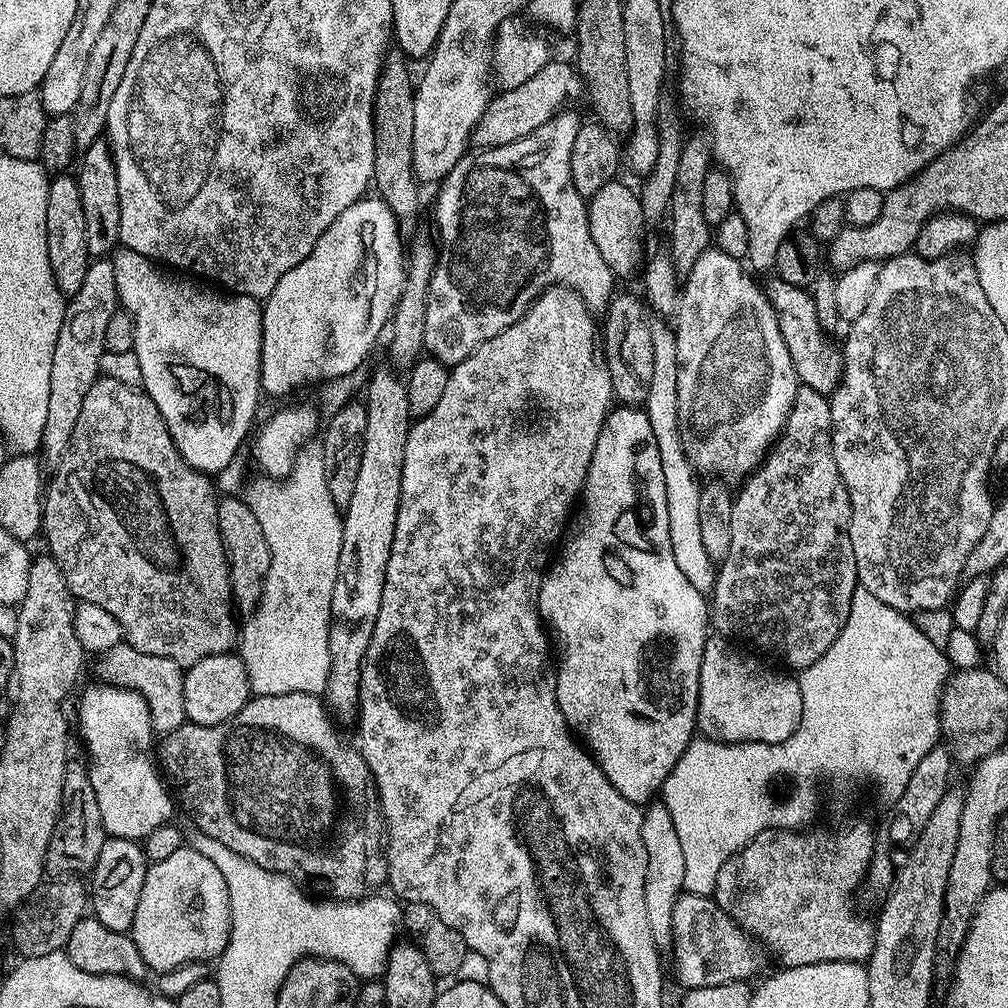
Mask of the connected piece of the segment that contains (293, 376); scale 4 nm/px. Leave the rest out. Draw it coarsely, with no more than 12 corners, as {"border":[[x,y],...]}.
{"border":[[346,206],[262,304],[260,387],[359,372],[404,289],[400,222]]}

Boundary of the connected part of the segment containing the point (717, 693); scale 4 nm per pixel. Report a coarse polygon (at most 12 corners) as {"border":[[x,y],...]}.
{"border":[[708,637],[696,711],[709,740],[783,744],[800,681]]}

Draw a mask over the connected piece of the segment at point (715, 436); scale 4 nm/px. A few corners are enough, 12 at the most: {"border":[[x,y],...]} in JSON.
{"border":[[710,246],[683,281],[678,406],[748,474],[798,381],[767,291]]}

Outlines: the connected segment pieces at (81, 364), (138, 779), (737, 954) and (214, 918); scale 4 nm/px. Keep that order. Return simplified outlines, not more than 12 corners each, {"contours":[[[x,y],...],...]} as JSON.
{"contours":[[[88,265],[52,351],[41,453],[57,463],[100,376],[119,296]],[[134,690],[80,696],[90,786],[109,837],[143,842],[173,819]],[[712,896],[674,906],[685,989],[751,981],[761,945]],[[185,846],[149,867],[130,935],[153,973],[215,961],[226,878]]]}

